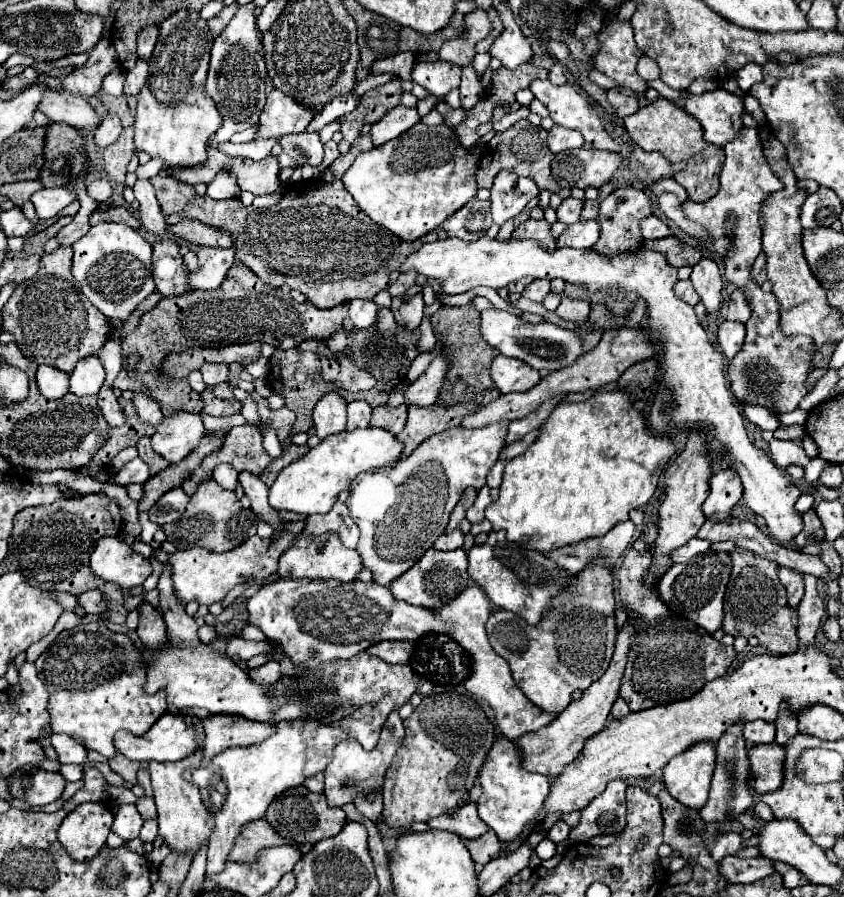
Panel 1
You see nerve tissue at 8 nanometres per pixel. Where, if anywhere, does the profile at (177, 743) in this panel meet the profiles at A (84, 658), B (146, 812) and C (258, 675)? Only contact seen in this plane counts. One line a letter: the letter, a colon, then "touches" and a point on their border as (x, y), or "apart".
A: touches (132, 732)
B: apart
C: apart

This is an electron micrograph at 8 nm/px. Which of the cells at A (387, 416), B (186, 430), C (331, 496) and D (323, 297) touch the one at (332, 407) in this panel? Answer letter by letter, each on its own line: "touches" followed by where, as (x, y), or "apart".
A: apart
B: apart
C: touches (332, 434)
D: apart

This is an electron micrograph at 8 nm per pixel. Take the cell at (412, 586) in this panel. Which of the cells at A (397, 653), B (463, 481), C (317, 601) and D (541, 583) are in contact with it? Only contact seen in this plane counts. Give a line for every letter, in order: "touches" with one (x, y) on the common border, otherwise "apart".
A: apart
B: touches (409, 567)
C: touches (404, 600)
D: touches (466, 568)

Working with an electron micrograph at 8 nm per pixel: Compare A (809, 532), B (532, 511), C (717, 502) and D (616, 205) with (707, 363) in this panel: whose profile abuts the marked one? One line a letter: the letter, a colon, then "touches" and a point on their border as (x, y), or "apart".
A: touches (801, 530)
B: touches (653, 430)
C: touches (740, 480)
D: touches (617, 252)

